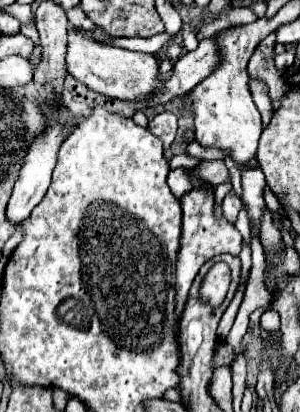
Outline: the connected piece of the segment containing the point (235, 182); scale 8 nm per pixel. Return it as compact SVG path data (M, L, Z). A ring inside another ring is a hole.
M225 157L224 162L228 167L231 175L231 184L236 194L241 198L242 197L242 186L241 186L241 175L240 170L236 167L235 163L230 159L230 157Z

